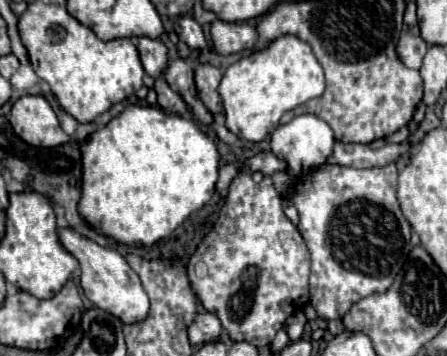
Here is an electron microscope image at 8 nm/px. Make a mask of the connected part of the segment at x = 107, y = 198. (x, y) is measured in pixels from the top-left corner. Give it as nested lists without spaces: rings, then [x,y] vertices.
[[[126,106],[104,128],[90,134],[80,144],[82,154],[82,198],[80,214],[88,224],[122,244],[152,246],[170,236],[192,212],[200,210],[216,192],[220,154],[216,144],[192,122],[176,114],[168,114],[158,106]]]

